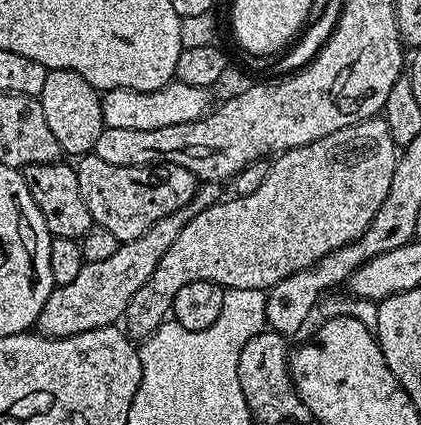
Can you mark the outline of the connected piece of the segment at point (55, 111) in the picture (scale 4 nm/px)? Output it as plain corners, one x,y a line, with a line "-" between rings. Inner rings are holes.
52,68
47,71
39,99
42,102
49,130
57,138
60,149
66,155
67,153
73,154
72,157
75,158
88,155
94,149
97,137
105,126
101,114
101,96
98,89
93,88
76,71

